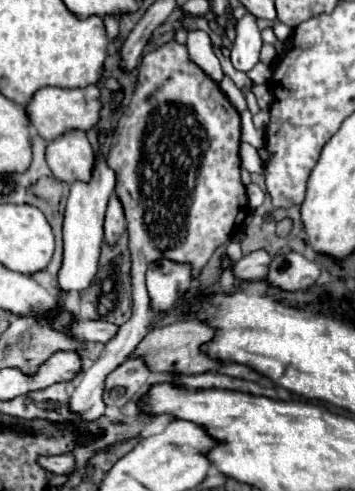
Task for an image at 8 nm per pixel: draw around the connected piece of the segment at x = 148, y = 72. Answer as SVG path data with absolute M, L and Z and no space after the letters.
M175 38L159 46L157 50L145 54L141 58L141 66L137 66L137 84L133 90L133 98L119 118L115 134L111 138L109 150L109 166L117 174L119 200L123 202L127 230L129 230L129 248L131 248L131 278L133 278L133 316L127 324L123 324L117 334L105 344L101 358L97 362L87 364L83 370L83 378L77 390L71 394L69 410L77 412L83 422L93 422L103 416L103 378L119 364L125 362L127 354L135 348L135 342L151 330L151 320L159 318L147 298L145 288L145 270L147 264L157 258L171 258L175 262L193 264L193 276L199 276L201 268L213 256L215 248L225 244L233 232L243 224L249 206L245 186L239 178L239 142L241 142L241 124L239 112L233 108L229 98L219 90L219 86L195 64L189 60L187 46L179 44Z

